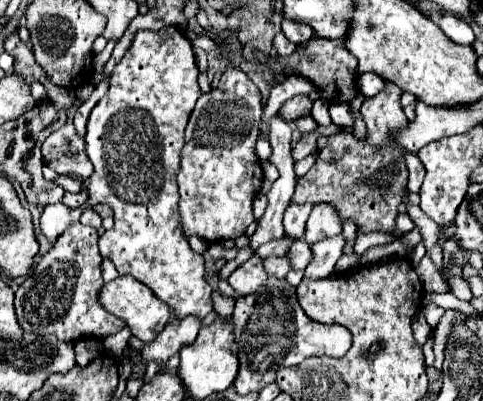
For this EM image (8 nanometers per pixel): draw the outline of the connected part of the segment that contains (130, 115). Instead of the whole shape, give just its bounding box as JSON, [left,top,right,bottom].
[40,24,212,318]

